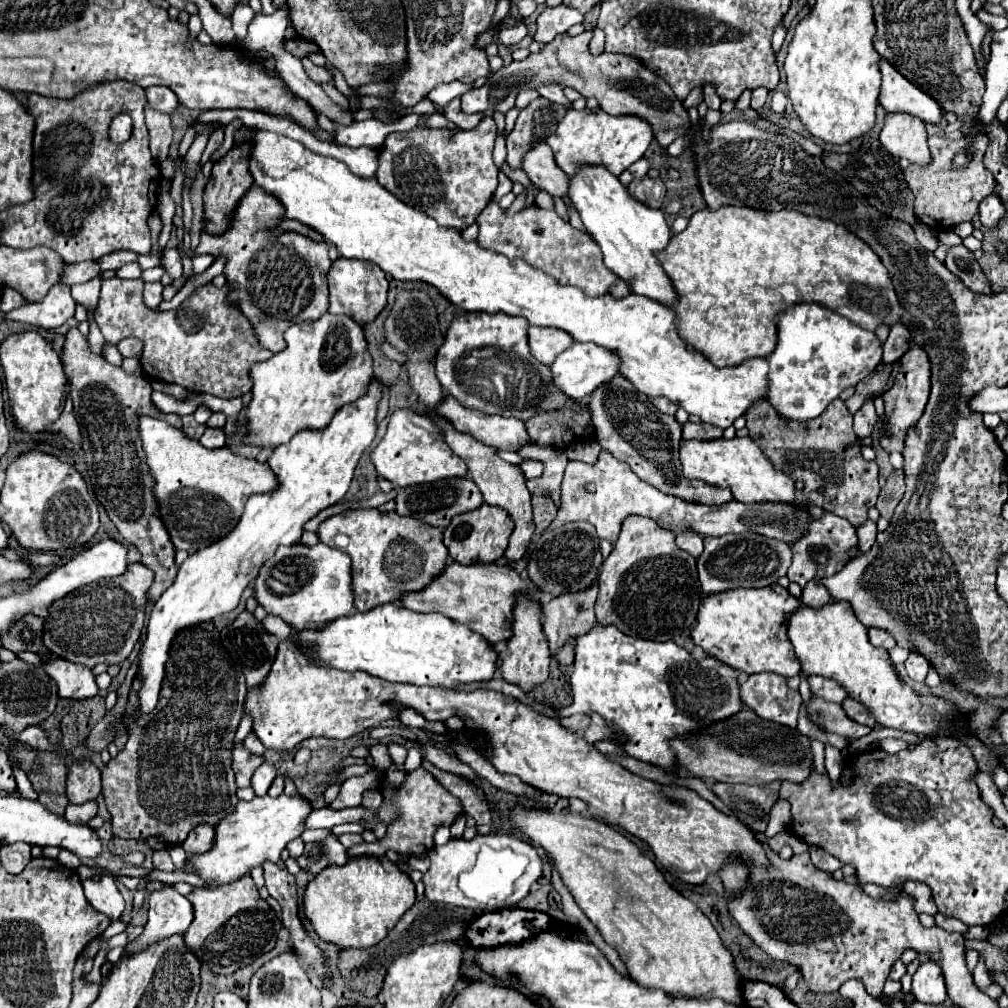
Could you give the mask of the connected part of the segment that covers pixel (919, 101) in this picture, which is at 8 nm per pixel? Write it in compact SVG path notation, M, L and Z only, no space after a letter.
M880 60L882 72L882 88L880 88L880 104L886 112L906 112L910 116L918 116L924 122L940 124L944 118L944 108L924 90L906 80L896 68L892 68L886 60Z

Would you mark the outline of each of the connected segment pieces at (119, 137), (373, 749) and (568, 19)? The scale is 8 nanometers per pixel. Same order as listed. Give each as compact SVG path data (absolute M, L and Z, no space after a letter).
M120 114L110 124L110 138L114 142L124 142L128 140L130 130L132 130L132 119L127 114Z
M374 744L374 746L370 746L368 750L370 750L370 756L374 758L374 766L376 766L378 770L386 770L386 768L392 764L392 760L390 760L388 750L386 750L384 744Z
M556 6L556 8L544 8L538 16L538 30L536 30L536 42L552 42L558 34L564 34L572 24L582 22L584 16L580 16L578 10L570 6Z

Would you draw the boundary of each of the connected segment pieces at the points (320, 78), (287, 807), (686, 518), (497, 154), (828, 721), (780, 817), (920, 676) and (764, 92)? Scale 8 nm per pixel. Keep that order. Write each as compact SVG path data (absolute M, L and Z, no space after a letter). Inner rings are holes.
M302 58L302 66L306 70L306 74L316 82L316 84L332 84L332 74L326 70L326 68L320 68L320 66L314 66L308 58Z
M256 796L250 802L238 802L236 810L218 822L210 850L202 854L190 854L186 862L192 866L192 874L202 878L208 888L234 884L246 876L250 868L262 866L266 860L278 862L286 844L302 834L302 820L310 814L310 810L312 806L304 796Z
M602 450L598 460L594 464L578 462L572 460L566 466L564 480L562 480L562 496L560 496L560 510L556 520L550 524L562 526L566 522L590 522L598 536L614 544L620 534L622 520L630 514L640 514L640 516L650 516L658 520L664 528L670 528L674 532L692 528L700 536L724 536L724 534L744 534L744 532L756 532L766 538L776 538L786 544L794 544L802 536L808 534L810 524L814 518L810 516L810 510L800 506L800 504L784 504L784 502L758 502L758 504L744 504L738 500L730 500L728 504L722 506L702 506L686 500L678 500L674 496L666 496L658 488L646 484L634 472L630 472L628 464L622 464L620 460L614 460L610 452ZM594 484L596 490L588 492L586 486Z
M500 132L500 134L496 136L496 144L494 144L494 162L498 164L498 168L500 168L500 164L502 164L502 162L504 162L504 158L506 158L504 134L506 134L506 132Z
M812 698L812 702L806 706L806 712L810 714L812 722L824 726L826 732L834 732L834 734L846 736L850 740L856 740L860 736L866 736L872 730L868 726L862 726L862 724L850 720L842 712L842 706L840 704L834 704L834 702Z
M779 799L771 809L767 824L767 837L786 830L791 822L791 806L788 801Z
M910 652L910 656L908 656L908 660L904 662L904 666L906 666L908 676L910 676L912 680L916 680L916 682L924 682L926 672L930 670L928 660L926 660L924 656L920 656L920 654L914 654L914 652Z
M759 87L752 91L750 107L754 110L757 110L766 102L769 90L765 87Z

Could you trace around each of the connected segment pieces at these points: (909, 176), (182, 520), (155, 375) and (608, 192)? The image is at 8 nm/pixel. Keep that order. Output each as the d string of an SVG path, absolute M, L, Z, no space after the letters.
M986 134L976 136L972 140L974 144L974 160L960 172L954 172L950 168L950 160L954 156L954 152L958 152L958 148L962 148L962 144L966 144L964 138L958 140L948 140L948 138L940 138L940 136L932 136L928 140L930 144L930 152L932 152L932 162L926 168L914 168L914 164L910 164L904 170L904 180L910 186L910 192L914 194L914 214L918 216L918 220L926 226L930 226L932 230L942 230L956 226L960 222L970 222L976 214L978 214L978 202L986 196L990 196L996 188L996 180L994 176L984 168L982 164L982 156L988 148L990 138Z
M138 416L138 428L140 428L140 440L146 454L146 464L150 468L150 476L154 480L152 494L158 504L158 516L164 520L164 526L170 534L170 540L176 550L202 550L218 540L222 540L226 534L230 534L242 512L244 504L252 494L268 494L278 488L278 478L270 470L268 464L260 464L256 460L242 458L234 454L230 448L206 448L198 440L192 440L184 434L184 430L178 430L170 426L168 422L152 416Z
M110 278L102 280L102 290L98 298L98 306L94 310L94 322L98 324L106 344L118 344L124 338L138 338L144 342L144 350L140 356L140 366L144 374L150 380L158 382L170 382L178 384L186 390L192 392L206 392L218 398L236 398L244 396L246 392L252 390L252 380L250 380L250 368L256 362L268 360L272 356L270 350L262 348L250 328L250 322L238 312L238 308L232 308L226 304L226 286L216 288L212 284L202 286L202 290L194 292L194 296L184 302L184 306L168 312L160 310L150 310L146 308L142 300L142 278L136 280L124 280L124 278Z
M582 164L578 168L578 172L570 178L570 186L568 186L568 198L572 200L574 208L578 210L580 218L582 218L582 224L584 228L588 230L588 234L594 236L594 240L600 244L602 248L602 254L604 254L604 264L616 272L624 282L632 282L632 290L636 294L642 294L642 296L648 296L648 298L654 298L666 306L670 306L674 300L676 300L676 292L670 284L670 280L666 278L664 270L660 268L660 262L658 258L654 256L656 250L662 250L666 248L668 240L670 240L670 228L664 220L664 214L662 210L656 210L656 208L650 208L638 200L634 200L626 186L618 180L618 176L614 176L606 166L588 166L588 164Z

